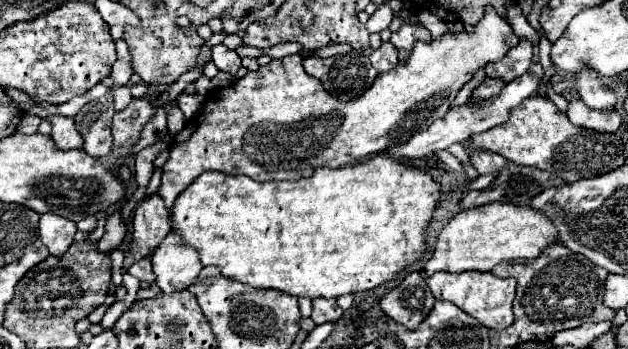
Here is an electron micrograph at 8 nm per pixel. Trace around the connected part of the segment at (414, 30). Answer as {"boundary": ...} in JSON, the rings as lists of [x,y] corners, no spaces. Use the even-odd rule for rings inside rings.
{"boundary":[[[405,22],[399,32],[393,32],[391,34],[391,42],[399,50],[399,62],[405,62],[407,60],[407,56],[413,50],[413,44],[417,40],[423,40],[423,42],[429,42],[431,40],[429,32],[421,24],[409,24],[409,22]]]}

